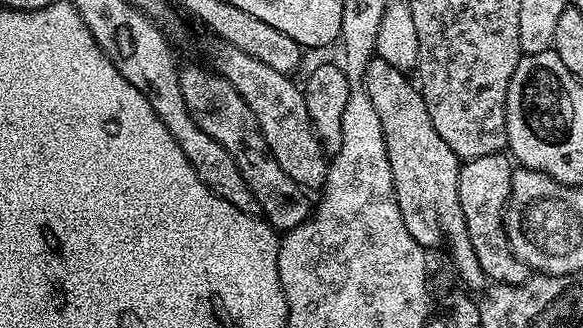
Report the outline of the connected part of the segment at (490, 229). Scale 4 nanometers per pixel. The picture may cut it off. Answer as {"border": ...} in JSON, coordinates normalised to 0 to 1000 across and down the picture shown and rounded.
{"border":[[[863,463],[799,485],[787,512],[784,598],[798,659],[798,695],[804,695],[804,744],[811,744],[811,780],[818,780],[818,805],[825,805],[830,851],[849,866],[890,872],[904,857],[907,817],[887,793],[880,756],[873,756],[863,692],[863,646],[870,634],[877,582],[878,515],[878,485]]]}

